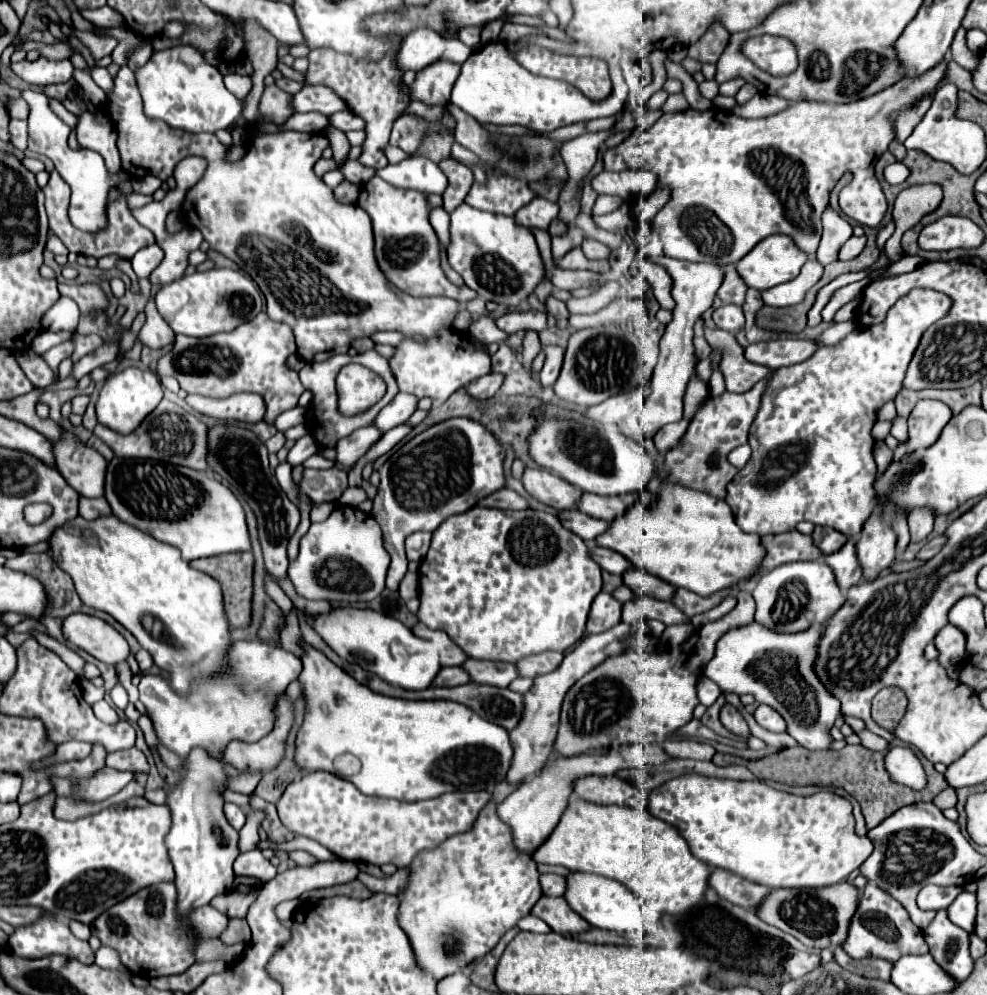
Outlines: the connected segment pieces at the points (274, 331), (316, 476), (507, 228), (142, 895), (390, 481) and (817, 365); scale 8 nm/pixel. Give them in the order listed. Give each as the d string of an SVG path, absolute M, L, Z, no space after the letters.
M260 313L230 333L216 333L202 339L176 335L172 351L158 359L156 375L160 379L176 377L186 393L206 397L226 397L240 391L260 393L268 403L268 423L272 425L276 415L298 405L298 397L304 391L298 373L286 367L286 359L294 351L296 343L290 327Z
M332 467L328 471L304 469L302 481L300 481L300 491L316 503L338 501L346 487L348 487L346 471L338 467Z
M466 203L450 213L448 261L470 289L502 309L526 301L544 277L544 263L530 229L516 223L514 217L480 211Z
M158 883L110 907L110 911L104 911L92 923L92 933L102 941L102 945L110 945L120 953L120 959L130 973L144 979L154 979L186 971L196 959L196 938L202 941L216 939L226 927L226 915L210 905L195 909L187 919L180 919L174 883Z
M452 417L440 421L426 431L412 437L408 443L398 447L388 461L380 467L380 487L374 497L372 517L380 525L384 533L384 549L388 551L392 563L388 569L386 587L398 589L398 583L406 575L406 553L404 553L404 539L414 531L434 531L446 517L464 513L478 505L484 497L492 495L506 487L506 471L504 471L504 445L492 431L488 431L482 423L476 423L470 417Z
M914 289L908 295L904 295L902 299L896 301L896 305L888 311L886 319L874 327L858 327L854 329L850 335L846 335L838 345L834 347L820 347L810 359L798 363L798 365L790 365L790 367L780 367L776 371L772 371L770 381L766 383L766 389L762 393L762 401L760 401L760 409L758 415L750 427L750 447L752 447L752 457L746 463L744 469L738 471L738 475L732 479L730 487L728 487L728 495L726 495L726 503L732 507L732 513L736 517L736 523L748 531L748 533L756 533L756 535L768 535L768 533L784 533L784 531L792 531L796 529L796 523L800 521L810 521L814 525L822 525L822 527L832 527L840 533L844 533L846 537L854 537L860 533L864 521L872 515L874 509L874 479L876 479L876 461L874 461L874 439L870 435L876 419L878 419L878 411L882 409L884 403L894 401L894 397L902 391L902 381L906 377L906 369L910 359L914 357L914 351L918 349L918 343L922 339L922 333L934 325L936 321L940 321L942 317L946 317L950 313L950 297L934 291L934 289Z

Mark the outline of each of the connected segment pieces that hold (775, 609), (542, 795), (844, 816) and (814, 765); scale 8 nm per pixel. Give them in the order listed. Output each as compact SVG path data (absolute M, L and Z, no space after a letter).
M824 561L810 563L788 563L786 567L776 567L758 579L752 591L756 601L756 623L778 631L778 633L800 633L816 623L822 623L838 611L844 603L844 595L836 585L834 573Z
M632 745L632 747L618 747L612 749L608 755L580 755L578 759L556 759L552 761L552 767L542 771L538 779L530 779L530 783L518 787L512 795L508 795L498 805L498 817L510 827L514 845L518 851L532 855L554 831L558 825L562 813L568 807L568 797L572 795L574 781L586 777L586 775L614 775L620 769L626 767L644 767L648 763L662 763L670 759L658 745Z
M686 773L660 785L648 797L648 809L654 817L668 821L688 841L692 853L708 863L742 875L770 889L816 889L844 881L872 853L868 837L854 833L852 803L832 791L820 791L810 797L796 797L776 791L762 781L728 781Z
M890 743L884 751L870 751L862 745L846 745L840 751L806 751L804 747L792 747L792 749L780 749L772 755L766 755L758 761L742 761L738 757L716 753L712 763L716 765L730 765L730 763L746 763L750 771L758 779L770 779L786 785L818 785L818 787L842 787L846 793L850 793L862 807L862 815L866 819L866 829L874 829L880 825L886 817L896 813L900 807L910 805L914 801L930 801L930 795L938 795L942 789L946 789L946 779L940 775L932 763L926 763L926 777L928 785L922 791L914 791L910 787L904 787L890 779L884 757L886 753L898 743Z

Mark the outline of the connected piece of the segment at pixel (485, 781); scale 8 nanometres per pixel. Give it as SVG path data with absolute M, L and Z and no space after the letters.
M300 639L300 647L304 649L304 669L298 679L304 685L306 717L296 739L296 763L302 769L334 773L334 757L342 753L352 753L362 763L360 773L348 777L356 785L356 789L366 795L394 797L400 801L432 799L448 791L490 789L506 779L512 761L512 747L508 731L504 731L502 727L480 719L478 713L474 713L462 703L444 699L408 701L374 693L368 687L360 685L354 677L344 673L322 651L314 649L304 639Z

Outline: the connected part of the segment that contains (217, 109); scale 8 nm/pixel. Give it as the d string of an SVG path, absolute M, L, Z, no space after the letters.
M178 45L178 47L154 53L150 61L142 69L136 71L136 79L138 79L142 99L144 99L144 113L150 119L160 119L174 129L182 129L190 133L216 133L220 129L230 127L242 115L242 109L244 109L244 99L238 99L236 95L232 95L224 87L220 71L208 65L202 53L190 45Z

